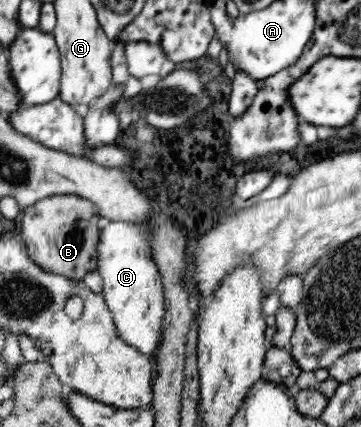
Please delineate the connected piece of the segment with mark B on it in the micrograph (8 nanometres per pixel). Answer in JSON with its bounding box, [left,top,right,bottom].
[17,194,104,280]

